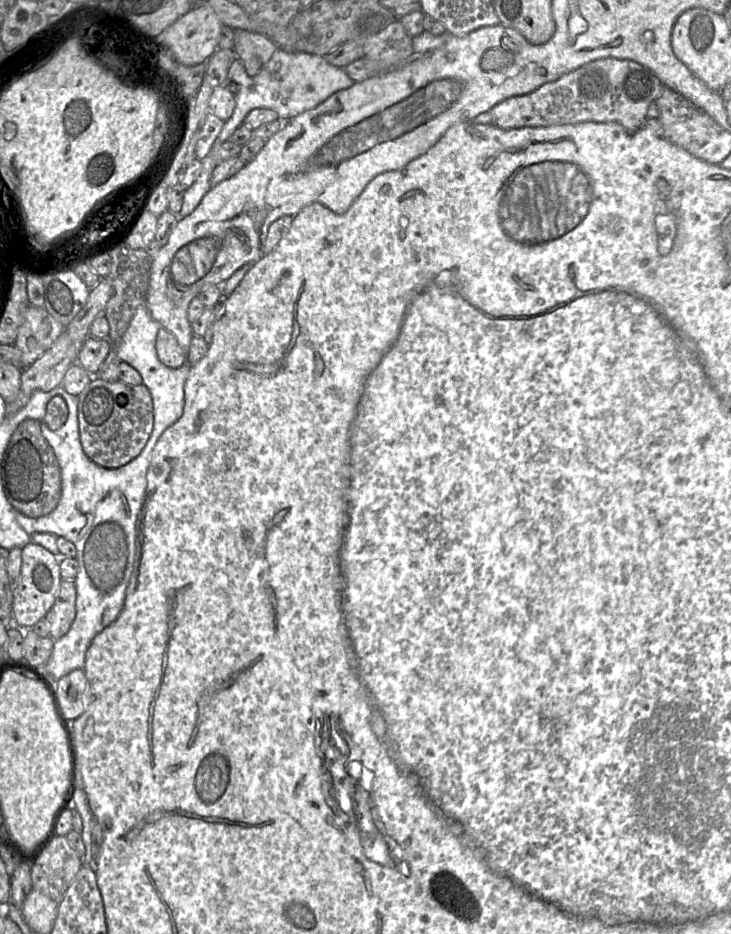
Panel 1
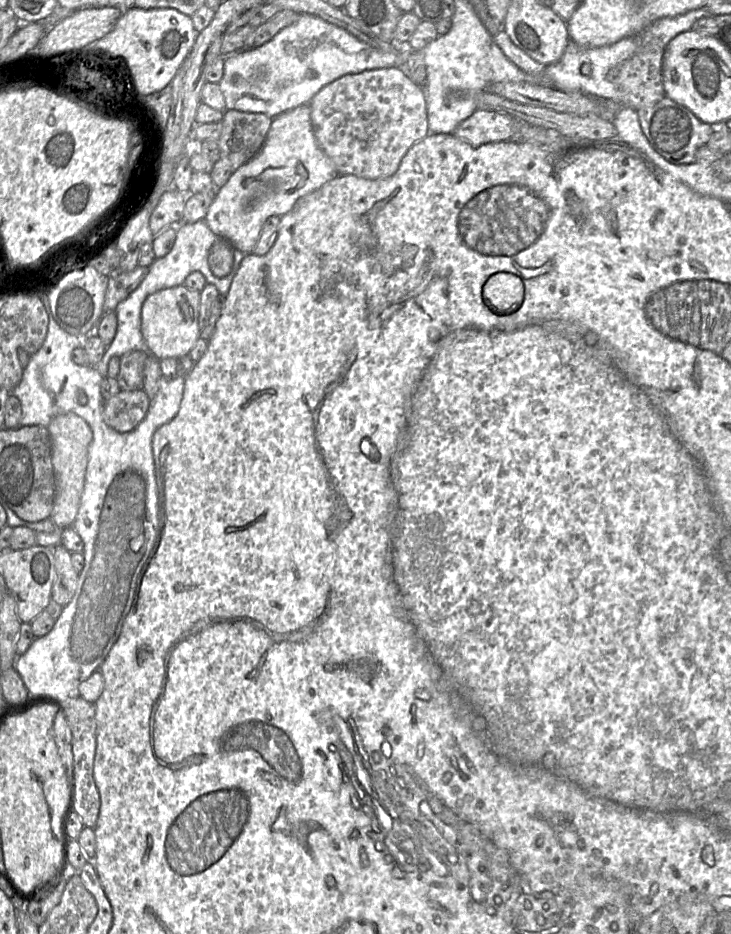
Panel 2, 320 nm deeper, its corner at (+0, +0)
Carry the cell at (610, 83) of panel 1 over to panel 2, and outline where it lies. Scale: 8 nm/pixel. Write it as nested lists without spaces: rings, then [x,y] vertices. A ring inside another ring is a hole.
[[[477,108],[455,128],[453,134],[472,146],[506,141],[513,138],[516,120],[522,119],[495,110]]]

